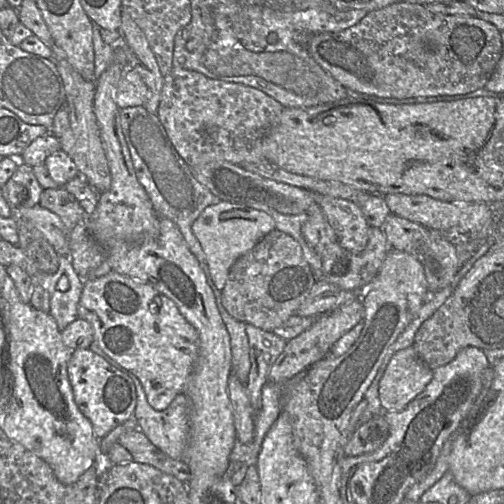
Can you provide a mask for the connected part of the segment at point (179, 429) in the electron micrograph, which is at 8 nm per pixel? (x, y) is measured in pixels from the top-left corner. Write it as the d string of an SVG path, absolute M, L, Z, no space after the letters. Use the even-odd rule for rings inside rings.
M93 342L88 348L95 354L102 357L111 366L129 376L132 380L136 390L136 407L133 415L137 419L138 430L140 430L162 453L174 460L181 460L189 437L188 401L186 396L183 393L178 394L165 410L157 411L148 403L146 394L139 379L130 370L124 368L107 356L96 342Z

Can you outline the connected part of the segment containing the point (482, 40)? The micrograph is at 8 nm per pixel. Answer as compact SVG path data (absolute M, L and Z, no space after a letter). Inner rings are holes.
M400 1L369 12L358 24L343 31L314 34L307 50L346 89L369 97L401 100L466 94L484 88L501 58L503 46L501 31L489 22L477 17L438 15L427 6Z

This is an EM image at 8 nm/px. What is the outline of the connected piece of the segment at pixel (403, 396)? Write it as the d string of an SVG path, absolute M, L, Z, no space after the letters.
M413 346L398 351L379 383L383 411L401 411L415 399L433 377L433 370Z

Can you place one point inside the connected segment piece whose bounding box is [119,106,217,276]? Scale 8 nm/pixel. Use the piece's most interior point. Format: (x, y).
(175, 193)

